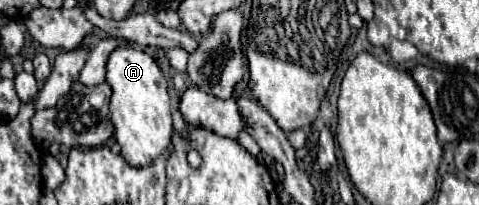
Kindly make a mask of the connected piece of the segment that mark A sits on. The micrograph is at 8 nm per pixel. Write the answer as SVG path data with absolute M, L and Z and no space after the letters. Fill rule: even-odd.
M131 43L119 45L107 59L105 81L111 85L111 121L115 125L115 139L119 139L121 155L127 163L143 167L157 159L169 145L173 133L171 105L167 93L167 79L155 59Z

